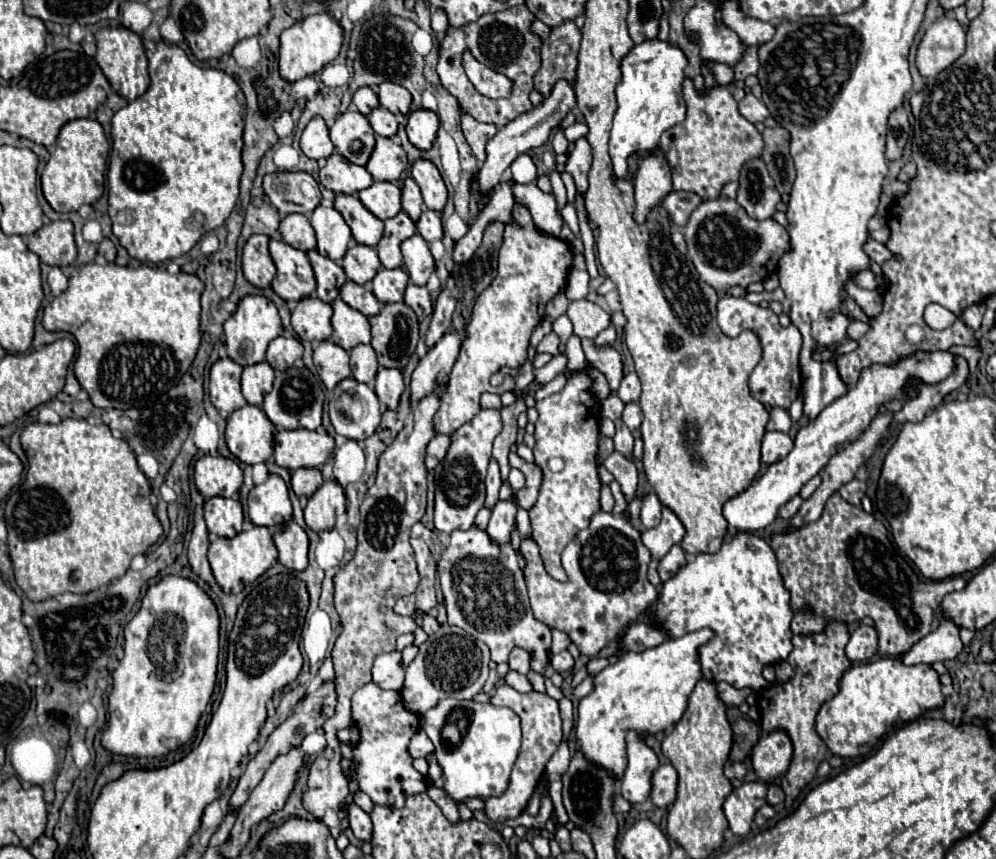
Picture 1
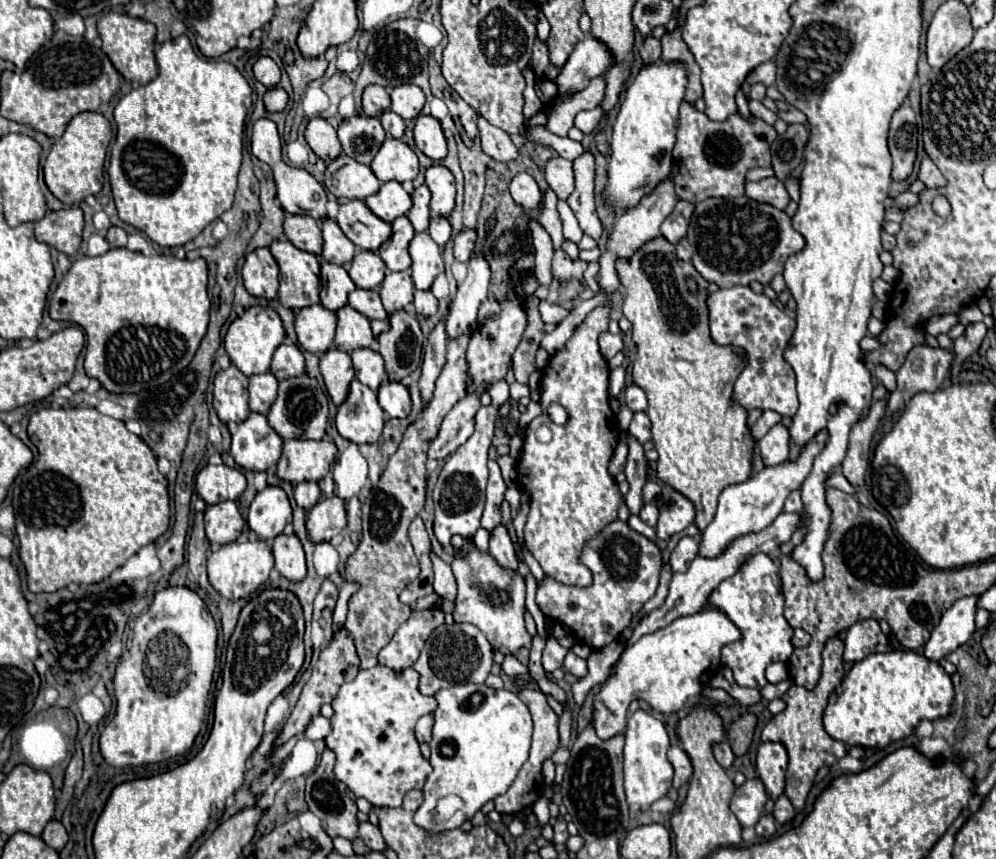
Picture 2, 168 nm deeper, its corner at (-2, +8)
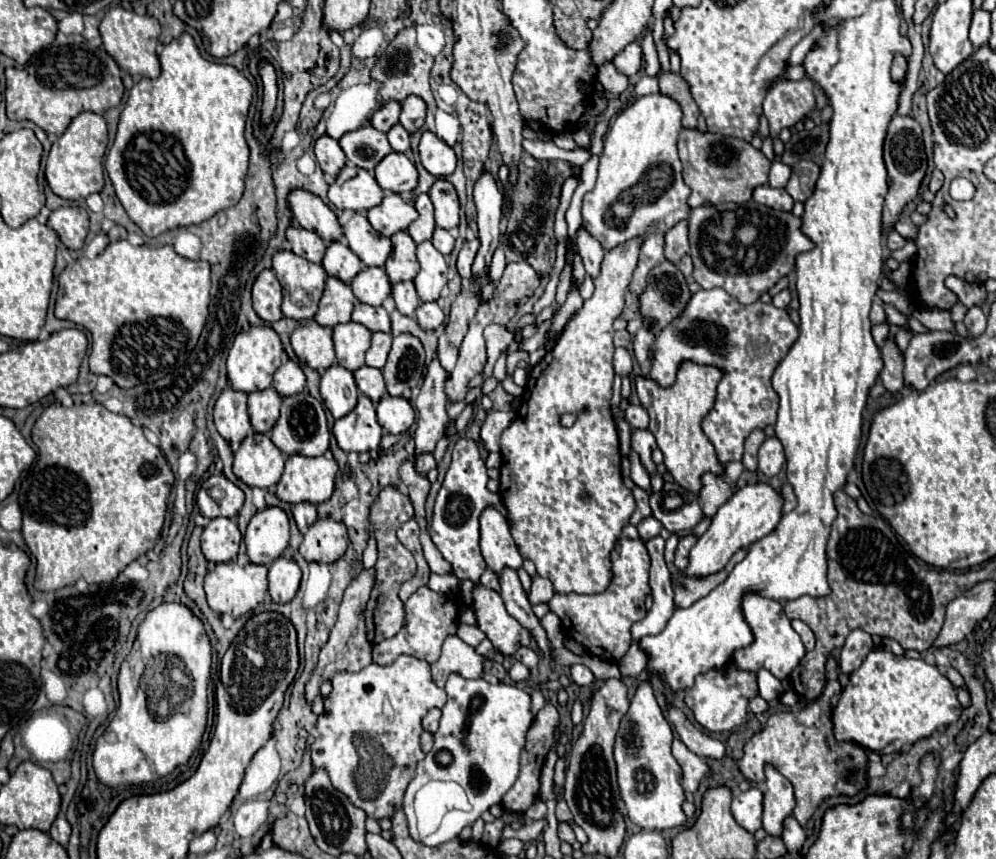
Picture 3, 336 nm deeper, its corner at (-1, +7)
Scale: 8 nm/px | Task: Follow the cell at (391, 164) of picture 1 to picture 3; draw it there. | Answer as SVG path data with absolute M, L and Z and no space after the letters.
M392 151L378 163L376 181L384 191L404 193L418 185L418 171L404 153Z

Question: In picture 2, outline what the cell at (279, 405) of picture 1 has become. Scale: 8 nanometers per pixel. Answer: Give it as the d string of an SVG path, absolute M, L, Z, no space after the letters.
M309 374L285 378L279 382L277 400L273 402L273 406L267 414L267 420L281 434L281 438L321 440L325 436L325 428L327 428L327 396L321 390L319 382Z

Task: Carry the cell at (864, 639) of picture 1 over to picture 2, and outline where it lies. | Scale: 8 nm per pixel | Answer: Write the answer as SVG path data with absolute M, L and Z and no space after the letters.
M861 620L845 632L845 654L847 662L859 662L873 652L889 650L889 636L885 636L877 620Z

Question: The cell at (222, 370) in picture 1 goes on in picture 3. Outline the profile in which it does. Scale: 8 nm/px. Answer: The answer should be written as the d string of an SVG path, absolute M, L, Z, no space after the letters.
M226 389L214 405L214 425L228 445L238 447L252 429L246 413L246 395Z

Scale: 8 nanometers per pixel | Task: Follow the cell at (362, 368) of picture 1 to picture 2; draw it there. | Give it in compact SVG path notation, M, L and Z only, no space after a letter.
M357 348L355 352L351 352L351 358L357 380L377 392L379 384L387 380L387 374L383 372L383 358L379 356L379 352L371 348Z

